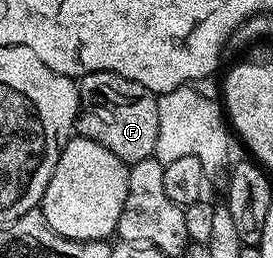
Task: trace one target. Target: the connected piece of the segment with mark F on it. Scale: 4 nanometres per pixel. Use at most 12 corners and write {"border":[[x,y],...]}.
{"border":[[120,76],[120,106],[92,108],[90,80],[77,79],[77,137],[96,140],[127,164],[152,158],[158,98]]}

